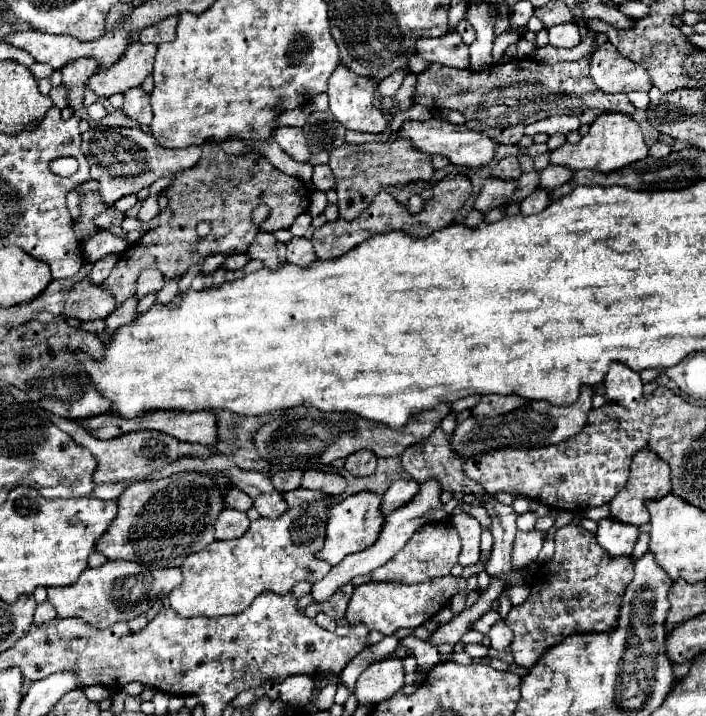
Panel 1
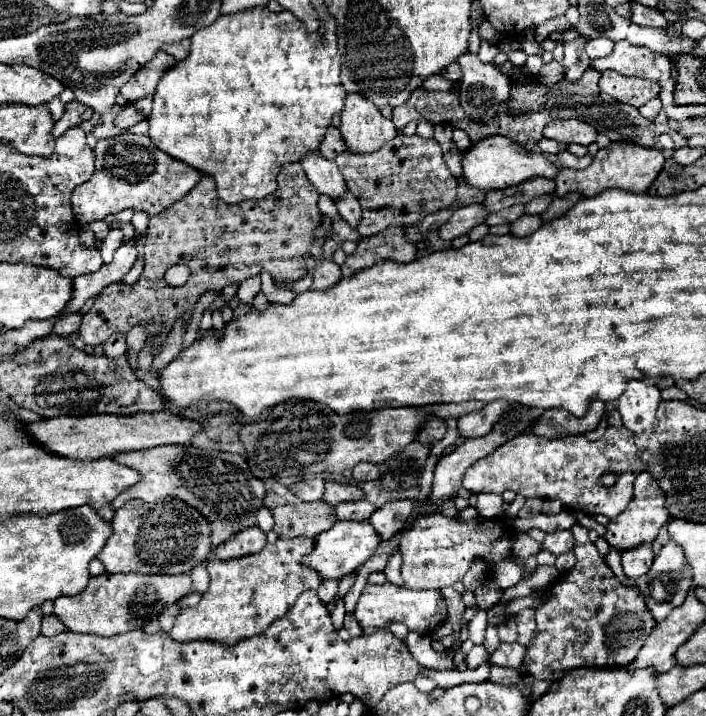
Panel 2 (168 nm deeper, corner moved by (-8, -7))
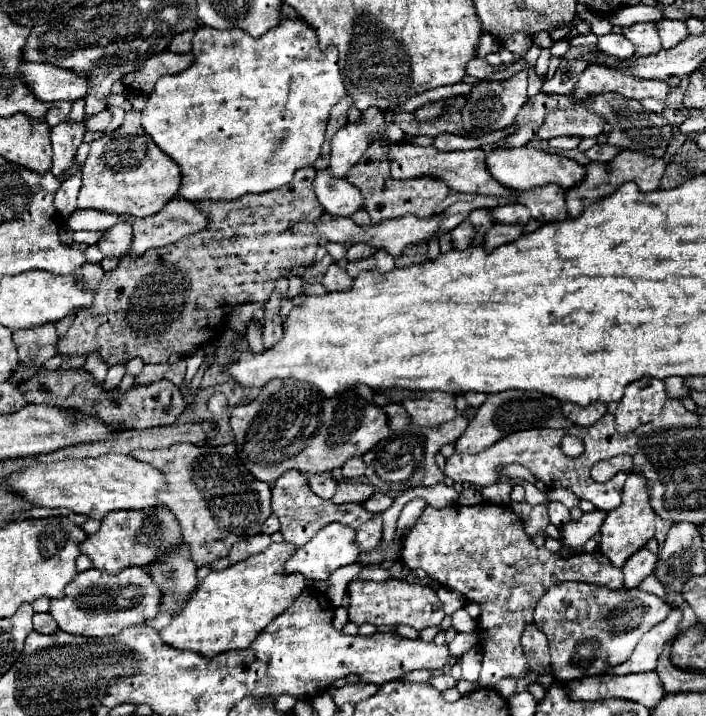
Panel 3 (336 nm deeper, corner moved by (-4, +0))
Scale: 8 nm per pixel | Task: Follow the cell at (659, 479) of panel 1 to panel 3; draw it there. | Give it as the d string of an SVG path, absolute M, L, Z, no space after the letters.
M630 474L630 478L626 480L626 486L622 490L622 504L618 508L610 510L604 524L602 524L602 530L600 530L602 538L600 538L598 550L616 568L622 568L624 562L634 552L644 548L646 542L654 538L654 522L656 522L656 514L650 510L650 500L648 500L648 490L646 490L644 478L640 474Z

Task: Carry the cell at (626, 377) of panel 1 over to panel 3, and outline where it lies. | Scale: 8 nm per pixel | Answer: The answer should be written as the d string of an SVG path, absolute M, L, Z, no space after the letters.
M642 378L632 382L616 408L616 430L620 434L628 434L640 424L652 422L664 408L666 400L668 396L662 380Z

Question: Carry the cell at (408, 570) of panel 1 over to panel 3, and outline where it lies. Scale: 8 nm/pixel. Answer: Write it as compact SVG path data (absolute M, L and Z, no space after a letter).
M480 502L476 506L446 506L440 510L428 506L402 544L400 558L410 570L426 570L442 586L480 604L478 628L486 632L486 638L480 642L484 658L478 684L482 688L492 688L502 678L518 680L530 672L520 636L524 626L532 622L536 602L554 582L576 580L610 590L624 588L622 572L598 550L562 558L530 542L532 538L524 532L520 516L510 506Z

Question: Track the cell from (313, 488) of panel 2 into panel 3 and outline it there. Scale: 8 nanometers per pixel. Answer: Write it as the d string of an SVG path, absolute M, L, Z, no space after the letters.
M316 474L316 478L308 478L310 488L314 490L314 494L318 494L324 500L330 500L336 492L336 480L332 478L332 474Z

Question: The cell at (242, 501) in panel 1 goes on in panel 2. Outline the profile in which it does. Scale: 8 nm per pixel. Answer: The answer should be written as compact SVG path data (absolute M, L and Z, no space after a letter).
M260 507L258 513L256 513L256 525L262 529L262 531L270 531L272 525L274 525L274 519L272 519L272 513L266 509L266 507Z

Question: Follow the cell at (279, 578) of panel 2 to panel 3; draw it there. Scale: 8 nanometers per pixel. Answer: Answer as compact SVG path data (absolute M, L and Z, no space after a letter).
M288 542L270 544L262 554L250 556L244 562L232 564L226 570L210 572L182 614L174 616L166 630L160 630L164 644L176 650L190 650L204 658L218 656L228 650L246 650L256 636L306 588L302 574L282 574L282 566L296 552Z

